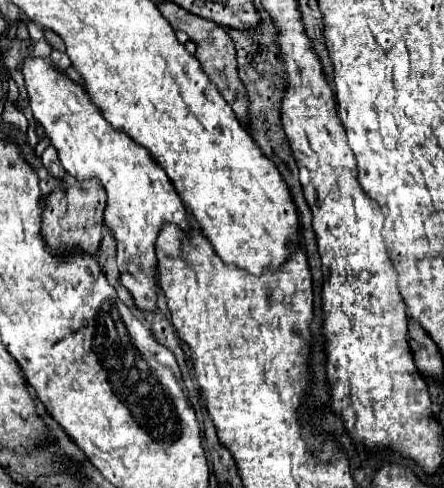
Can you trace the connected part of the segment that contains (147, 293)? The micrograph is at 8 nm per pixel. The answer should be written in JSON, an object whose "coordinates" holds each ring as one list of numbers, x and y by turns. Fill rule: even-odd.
{"coordinates":[[23,59,21,71,29,89,33,117,45,127,65,171,79,181,95,177,107,191,105,225,117,243,115,259,121,285,131,293,137,309,153,313,157,309,157,235,163,223,175,223,183,233,191,229,181,197,147,149,137,145,123,131,113,129,81,85,73,83,63,71,47,65,43,59]]}

